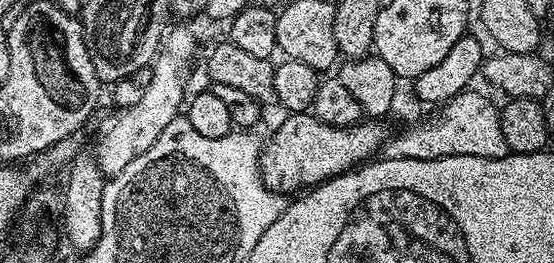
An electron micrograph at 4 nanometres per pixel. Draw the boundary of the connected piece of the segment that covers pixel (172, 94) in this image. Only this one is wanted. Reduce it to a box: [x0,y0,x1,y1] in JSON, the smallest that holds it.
[94,25,196,177]

